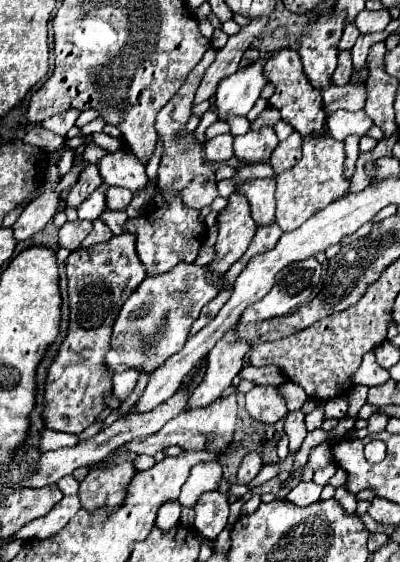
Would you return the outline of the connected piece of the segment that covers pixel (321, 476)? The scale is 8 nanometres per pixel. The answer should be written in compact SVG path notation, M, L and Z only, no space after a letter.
M325 465L323 469L319 469L319 471L315 471L315 475L313 475L313 481L317 483L317 485L327 485L327 481L331 479L331 475L337 471L337 467L335 465Z

